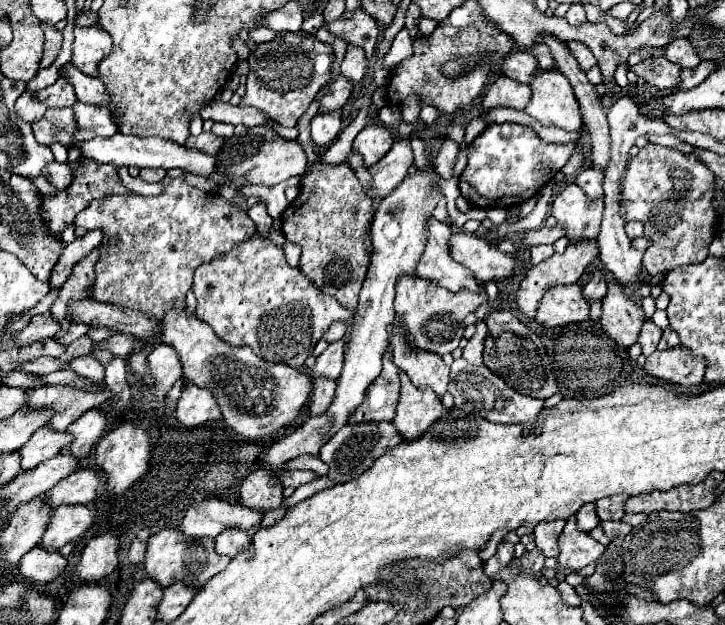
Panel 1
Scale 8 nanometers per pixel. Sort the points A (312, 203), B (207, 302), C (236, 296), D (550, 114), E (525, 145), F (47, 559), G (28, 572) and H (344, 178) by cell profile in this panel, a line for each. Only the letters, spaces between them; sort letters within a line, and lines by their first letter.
A H
B C
D
E
F G

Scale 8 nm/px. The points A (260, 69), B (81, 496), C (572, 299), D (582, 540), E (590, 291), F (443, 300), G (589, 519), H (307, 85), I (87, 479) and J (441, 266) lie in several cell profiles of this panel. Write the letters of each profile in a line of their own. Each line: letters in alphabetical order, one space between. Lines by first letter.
A H
B I
C
D
E
F
G
J

